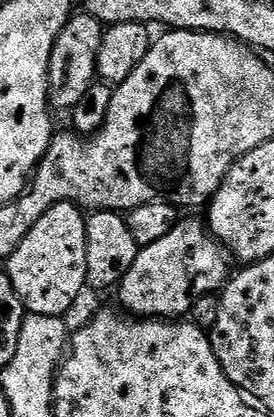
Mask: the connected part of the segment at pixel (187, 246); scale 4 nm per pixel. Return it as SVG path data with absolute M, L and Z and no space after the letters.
M182 217L160 240L155 244L147 244L140 247L135 256L135 264L127 268L121 285L116 287L115 295L122 311L136 316L142 320L181 320L192 311L195 300L199 300L204 294L220 291L231 277L229 270L230 259L227 251L212 234L204 221L196 222L193 218Z

